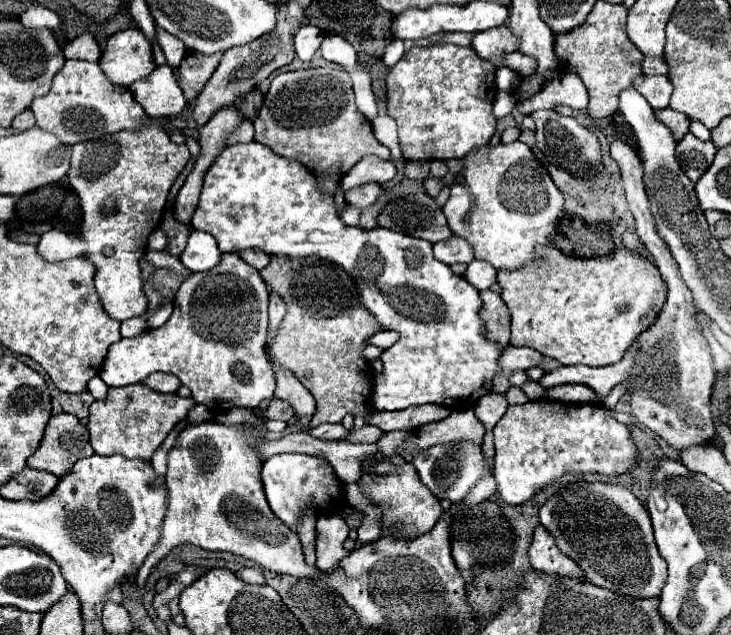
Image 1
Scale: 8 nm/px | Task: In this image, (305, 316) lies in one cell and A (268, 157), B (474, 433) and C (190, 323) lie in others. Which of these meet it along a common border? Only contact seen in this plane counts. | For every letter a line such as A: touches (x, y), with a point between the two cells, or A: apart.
A: touches (347, 273)
B: touches (435, 420)
C: touches (263, 280)

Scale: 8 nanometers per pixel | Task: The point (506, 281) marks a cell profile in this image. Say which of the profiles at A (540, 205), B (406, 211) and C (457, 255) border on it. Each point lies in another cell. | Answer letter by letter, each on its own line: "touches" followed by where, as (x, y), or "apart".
A: touches (526, 261)
B: apart
C: apart

